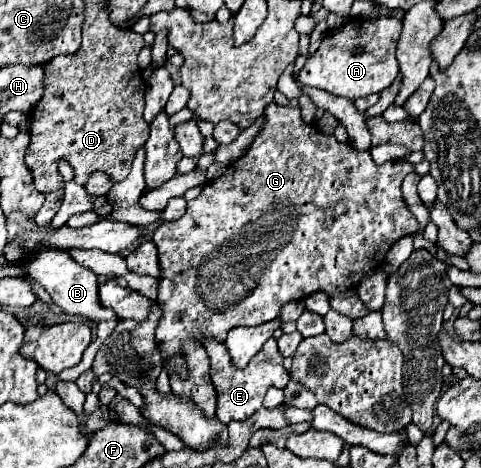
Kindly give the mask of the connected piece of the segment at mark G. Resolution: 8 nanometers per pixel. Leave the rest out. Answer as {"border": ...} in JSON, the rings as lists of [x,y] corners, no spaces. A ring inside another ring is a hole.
{"border":[[[273,103],[265,115],[267,121],[247,153],[229,165],[219,179],[209,181],[201,195],[187,203],[183,217],[161,223],[153,233],[161,265],[157,303],[163,311],[155,333],[157,349],[163,357],[163,369],[183,379],[189,377],[181,355],[183,341],[223,341],[233,327],[253,327],[279,317],[279,309],[289,301],[303,301],[315,291],[331,297],[339,289],[355,287],[365,275],[381,269],[389,247],[399,237],[419,229],[401,197],[401,183],[413,165],[405,161],[375,165],[369,151],[357,151],[349,143],[339,143],[333,135],[323,135],[303,123],[299,107]]]}

